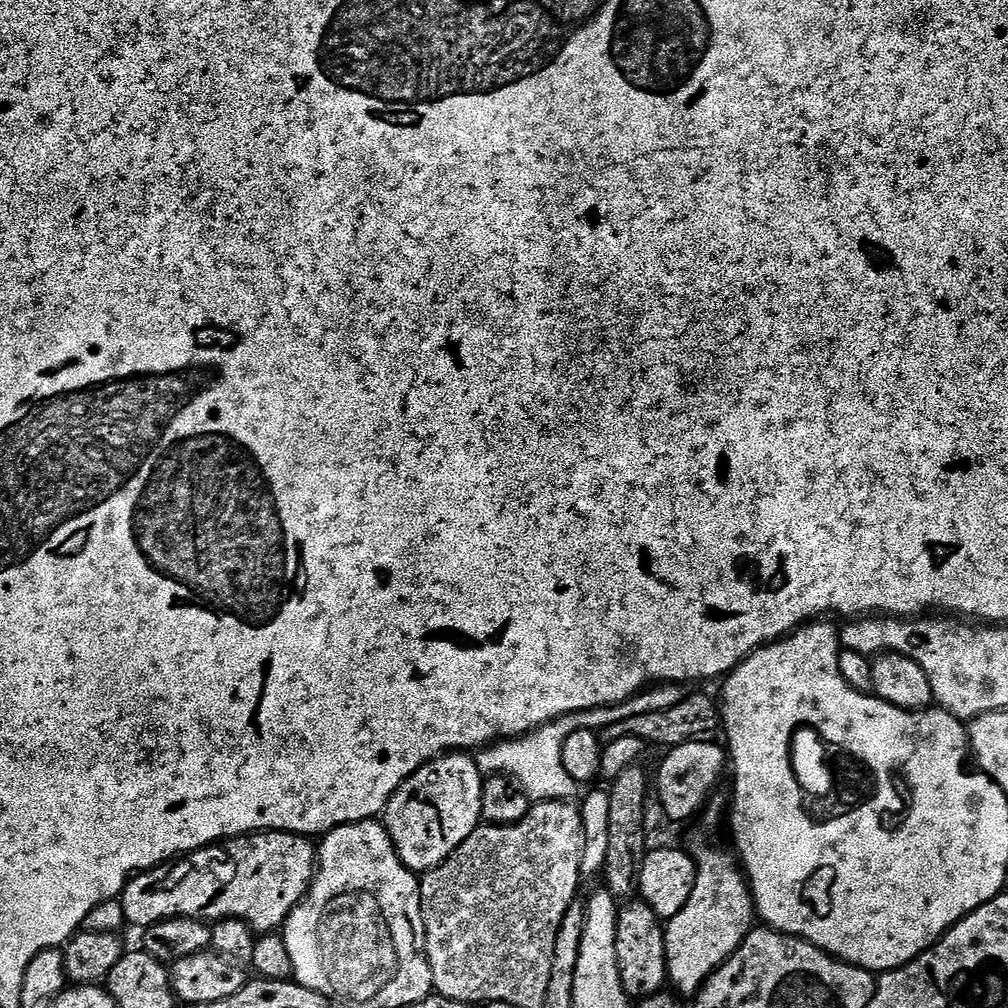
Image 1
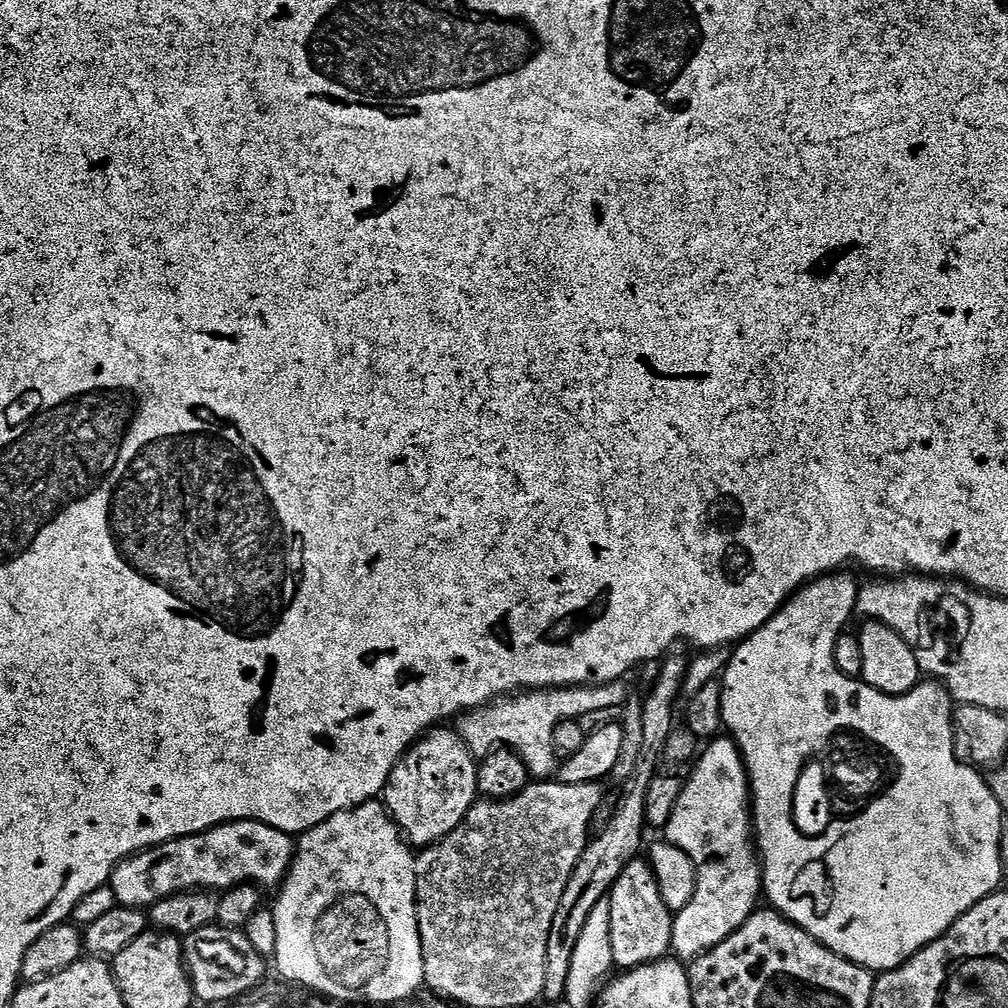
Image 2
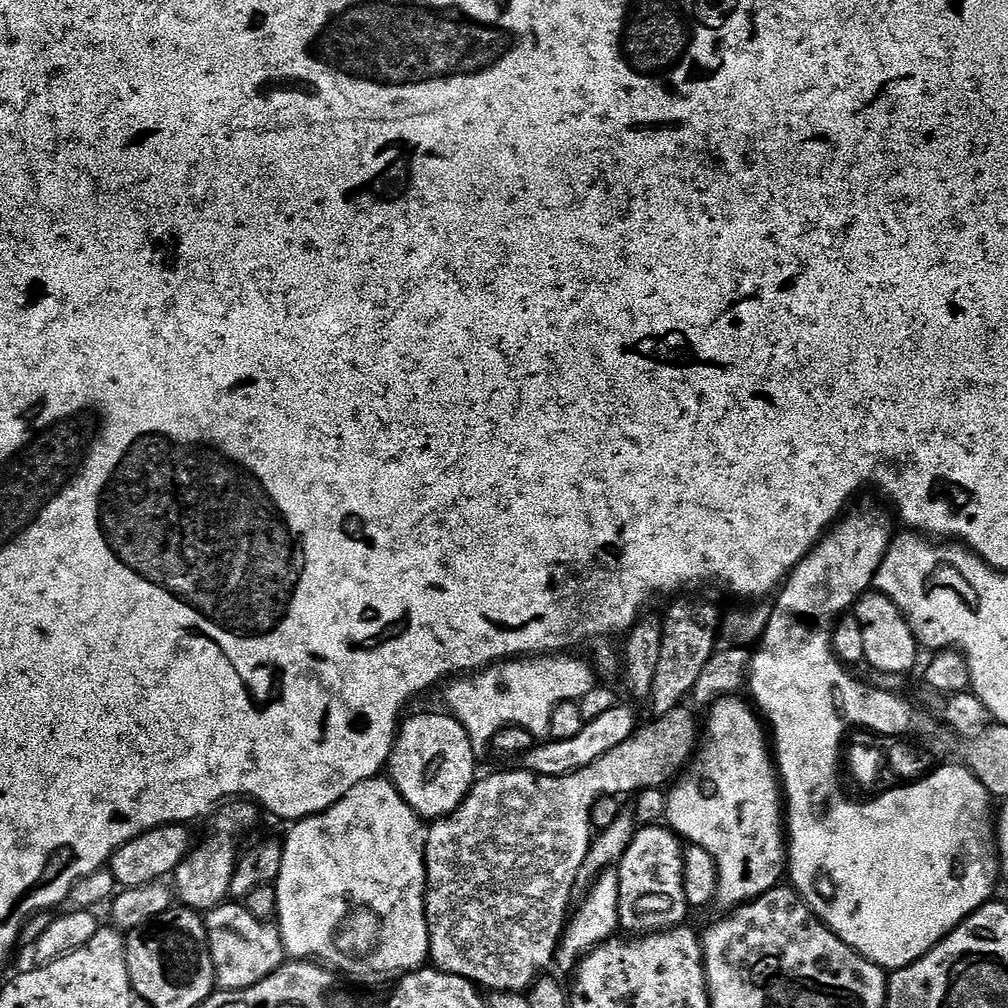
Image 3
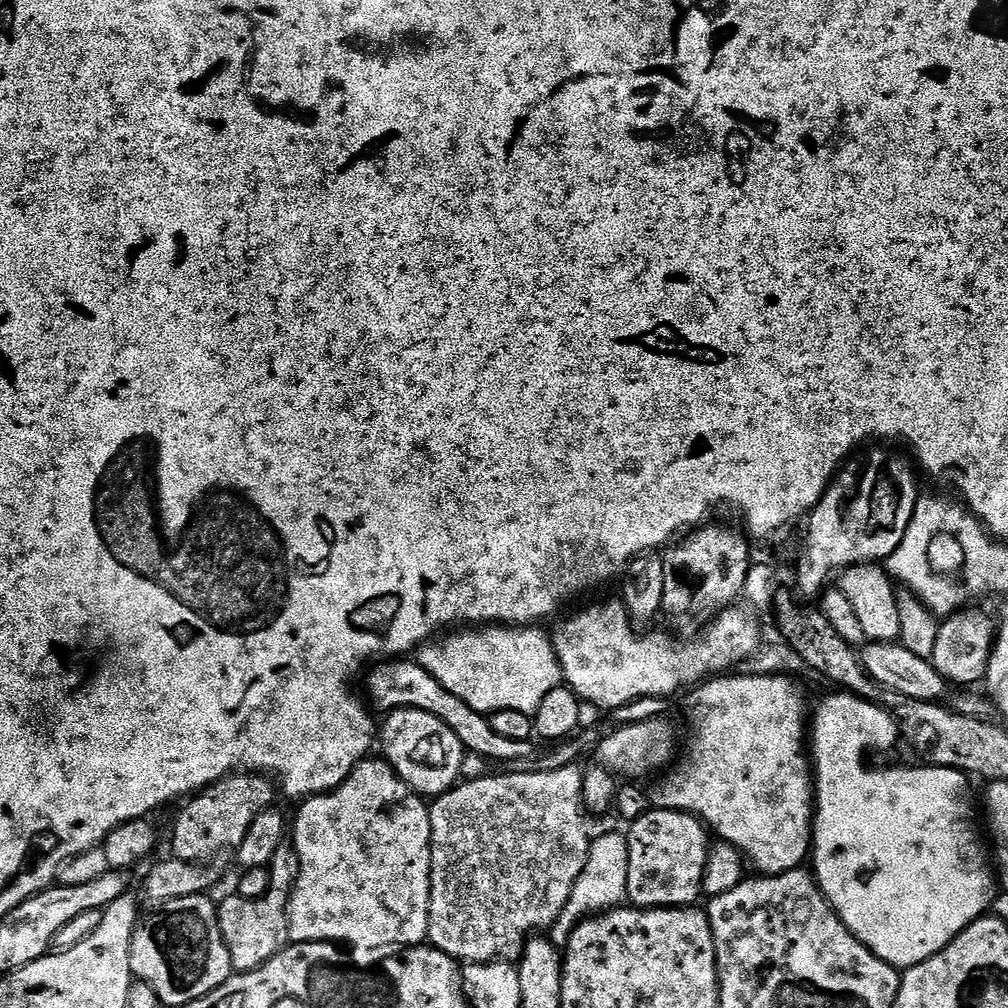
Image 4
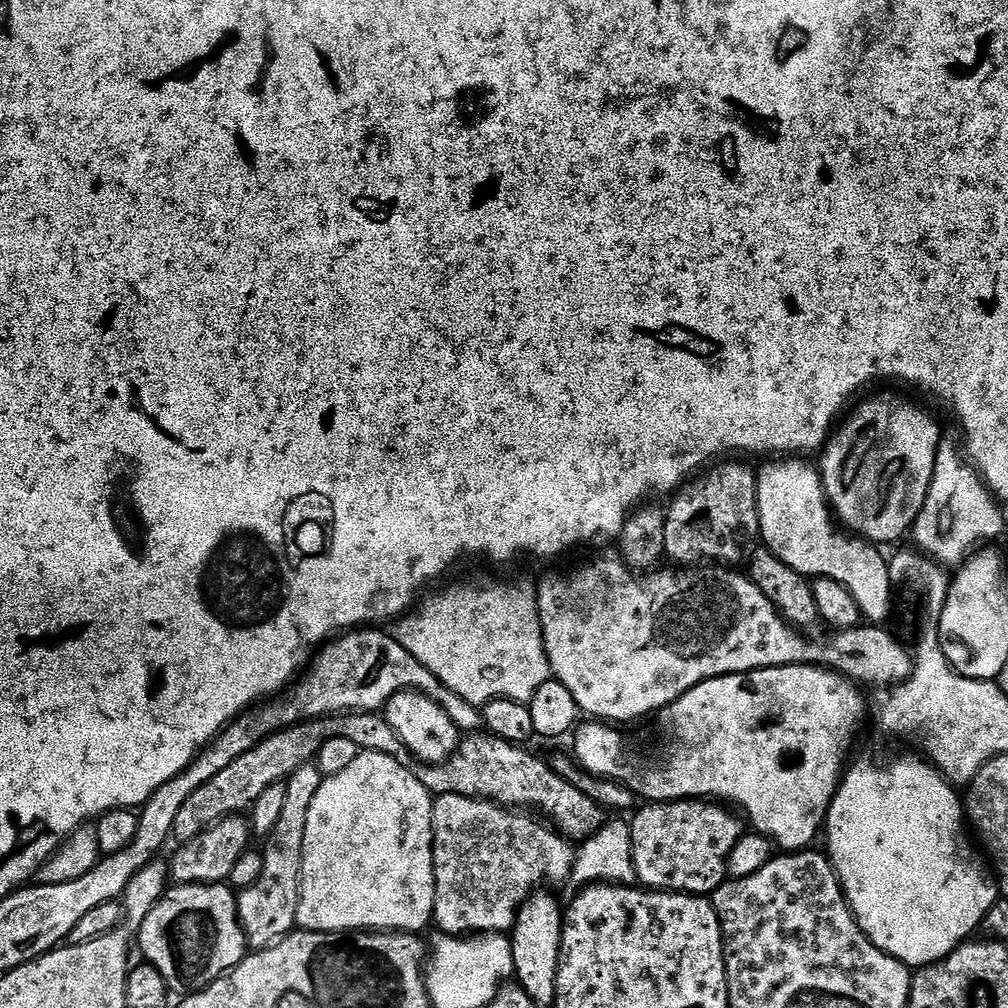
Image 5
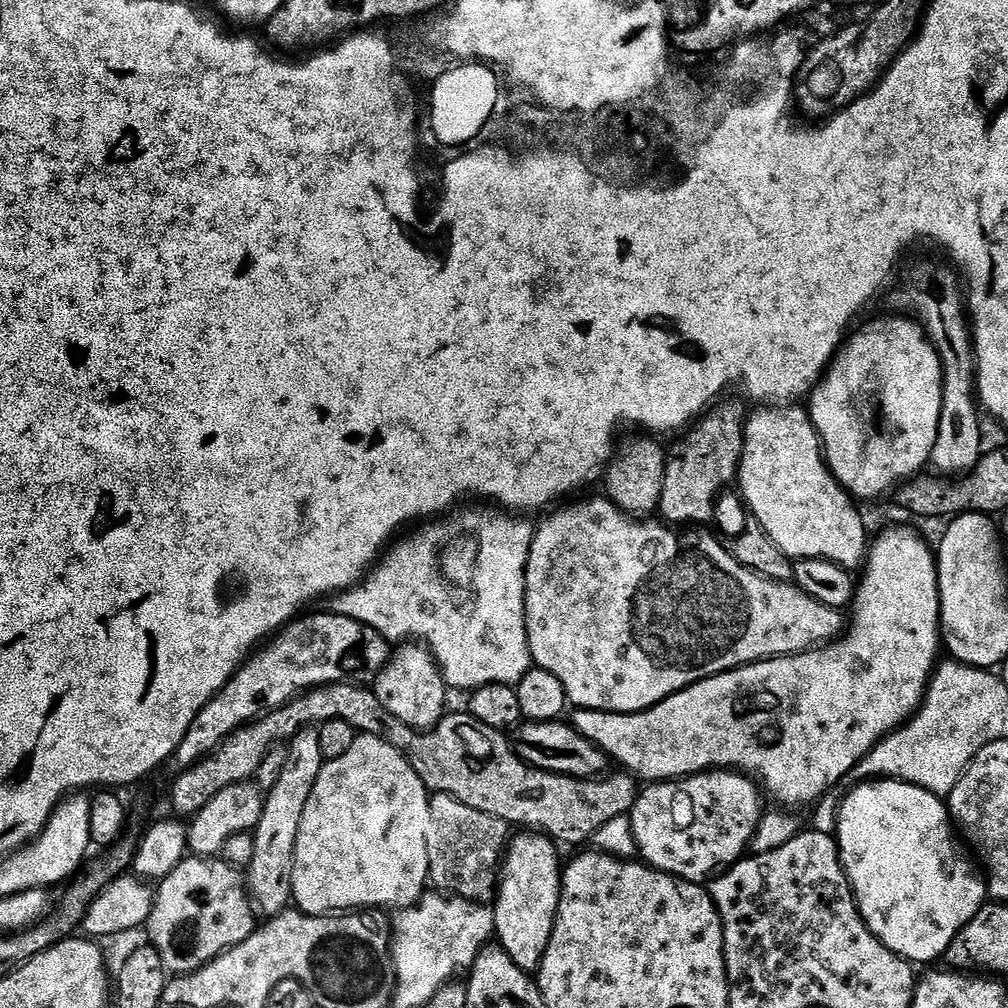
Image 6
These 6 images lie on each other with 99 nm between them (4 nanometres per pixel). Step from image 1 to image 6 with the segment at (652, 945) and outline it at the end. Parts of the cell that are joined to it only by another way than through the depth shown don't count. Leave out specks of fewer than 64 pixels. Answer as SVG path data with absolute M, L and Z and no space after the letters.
M735 770L700 772L697 776L685 776L682 780L652 782L645 788L648 789L637 795L630 813L639 859L645 865L648 863L649 869L665 872L691 884L703 885L741 859L751 845L760 817L766 811L765 797L757 781Z

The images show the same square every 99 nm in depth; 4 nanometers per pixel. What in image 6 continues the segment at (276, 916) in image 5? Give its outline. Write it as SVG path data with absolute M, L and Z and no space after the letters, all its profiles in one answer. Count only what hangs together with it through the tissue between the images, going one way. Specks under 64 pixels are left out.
M319 727L304 728L297 736L287 741L286 763L278 782L266 793L264 809L258 826L252 832L254 858L246 870L246 887L255 911L261 917L271 918L280 912L289 911L294 897L294 850L298 842L298 826L302 826L302 810L310 802L310 790L318 782L318 774L326 763L324 751L318 743Z

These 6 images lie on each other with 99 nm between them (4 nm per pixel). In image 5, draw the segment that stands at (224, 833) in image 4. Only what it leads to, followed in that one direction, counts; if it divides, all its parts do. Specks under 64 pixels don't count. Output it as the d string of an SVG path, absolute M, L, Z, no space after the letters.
M358 712L306 720L260 740L250 750L246 750L242 758L234 758L234 762L230 762L230 766L226 766L222 774L214 774L210 782L198 786L198 790L194 790L194 794L190 794L186 802L182 802L182 810L178 810L178 818L174 818L172 836L178 838L177 841L187 842L203 834L218 820L247 813L258 798L258 794L262 794L262 790L287 781L294 770L309 763L319 753L320 747L326 741L334 739L354 742L357 750L386 754L400 764L408 764L410 760L408 748L396 737L392 727L384 721L383 715L375 712Z

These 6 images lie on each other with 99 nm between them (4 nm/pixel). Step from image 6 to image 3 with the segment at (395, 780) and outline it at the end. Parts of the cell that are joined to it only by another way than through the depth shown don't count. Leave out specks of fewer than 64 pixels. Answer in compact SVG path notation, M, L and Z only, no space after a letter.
M391 779L358 782L358 786L334 802L334 806L316 816L295 821L289 828L292 829L288 837L282 840L282 870L274 885L278 894L275 919L289 957L315 958L325 966L352 976L415 972L429 959L424 909L424 894L428 891L428 871L424 865L428 841L426 824L405 802Z

